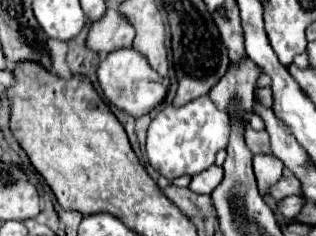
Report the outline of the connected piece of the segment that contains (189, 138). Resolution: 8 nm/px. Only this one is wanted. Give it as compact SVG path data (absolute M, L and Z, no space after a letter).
M206 94L188 102L186 106L164 106L148 128L146 154L150 166L158 174L166 176L168 180L174 180L178 176L184 174L194 176L210 168L216 160L218 150L228 146L228 138L230 138L230 116L226 110L220 110Z

